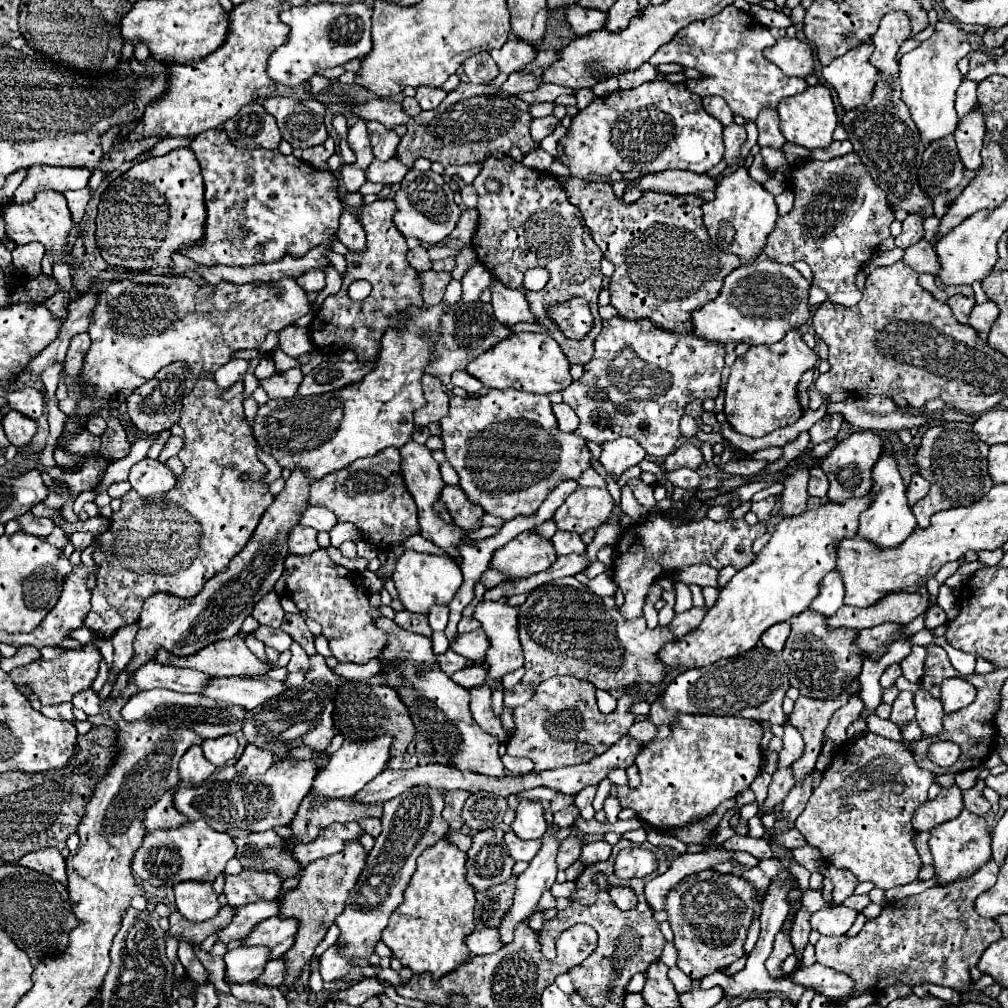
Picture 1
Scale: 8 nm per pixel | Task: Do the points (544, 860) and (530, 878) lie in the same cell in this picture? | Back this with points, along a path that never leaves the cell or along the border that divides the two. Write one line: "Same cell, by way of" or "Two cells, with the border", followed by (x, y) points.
Same cell, by way of (534, 867)

